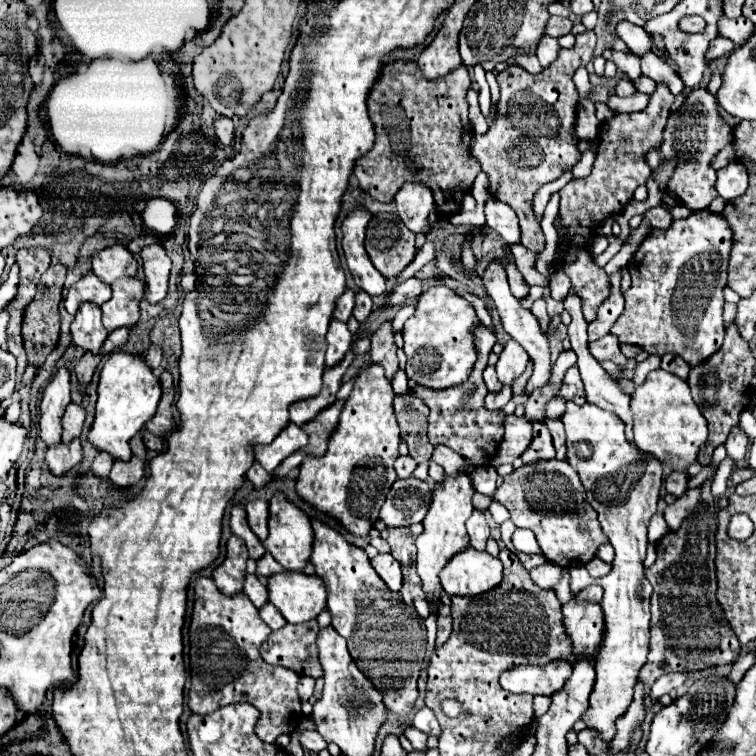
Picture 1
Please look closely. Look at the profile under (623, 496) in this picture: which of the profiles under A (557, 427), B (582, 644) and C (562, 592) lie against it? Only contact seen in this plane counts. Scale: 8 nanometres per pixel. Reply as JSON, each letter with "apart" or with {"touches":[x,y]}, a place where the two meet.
{"A":{"touches":[565,438]},"B":{"touches":[605,630]},"C":{"touches":[570,582]}}

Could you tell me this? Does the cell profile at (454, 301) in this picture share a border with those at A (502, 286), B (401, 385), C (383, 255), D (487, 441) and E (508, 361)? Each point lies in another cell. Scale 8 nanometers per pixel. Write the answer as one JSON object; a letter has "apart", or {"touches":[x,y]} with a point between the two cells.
{"A":"apart","B":{"touches":[407,376]},"C":"apart","D":{"touches":[467,376]},"E":"apart"}

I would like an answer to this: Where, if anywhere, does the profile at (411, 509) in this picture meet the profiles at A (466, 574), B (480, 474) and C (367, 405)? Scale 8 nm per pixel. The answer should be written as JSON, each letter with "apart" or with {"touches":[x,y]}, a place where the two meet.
{"A":"apart","B":"apart","C":{"touches":[385,498]}}

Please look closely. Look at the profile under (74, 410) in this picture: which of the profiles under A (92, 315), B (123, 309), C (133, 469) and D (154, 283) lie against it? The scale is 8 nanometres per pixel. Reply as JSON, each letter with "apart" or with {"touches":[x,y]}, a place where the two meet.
{"A":"apart","B":"apart","C":"apart","D":"apart"}

